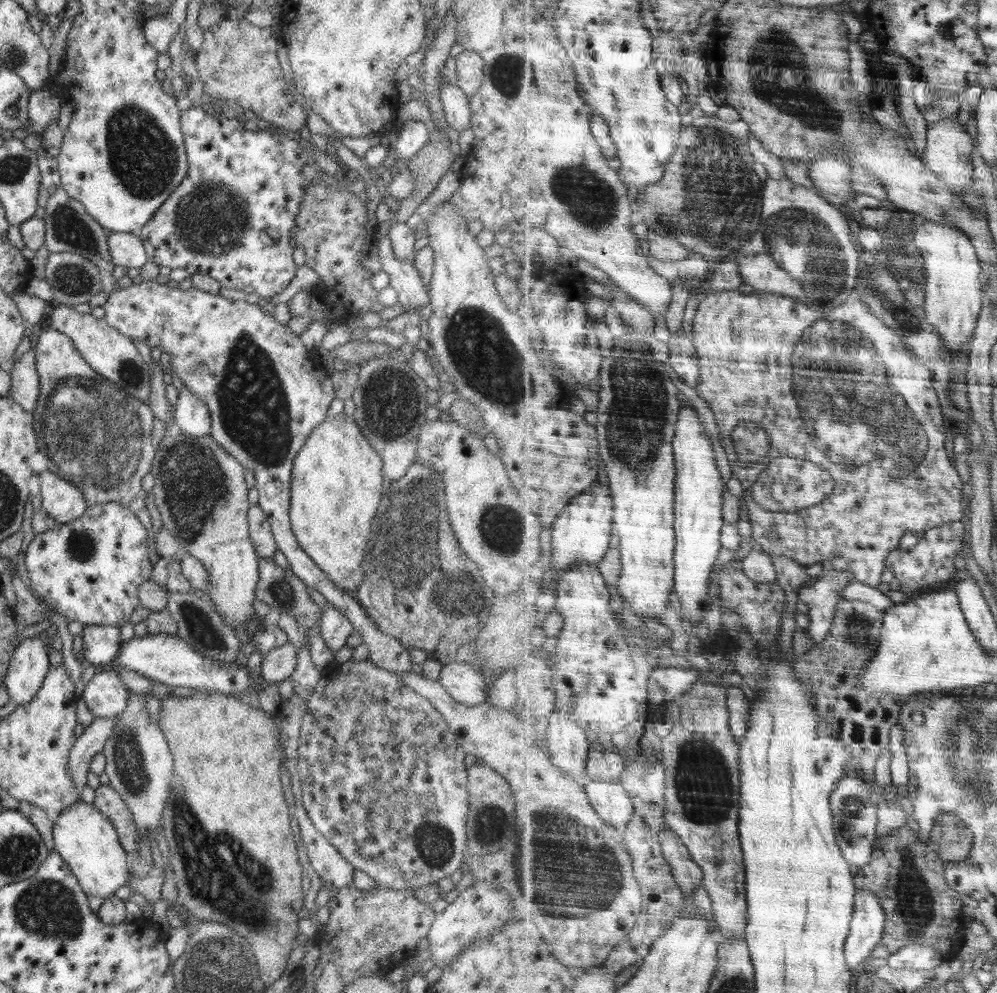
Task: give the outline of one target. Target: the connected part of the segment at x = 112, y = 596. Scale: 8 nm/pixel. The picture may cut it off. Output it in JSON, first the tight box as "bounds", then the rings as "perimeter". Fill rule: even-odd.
{"bounds":[26,502,153,627],"perimeter":[[[108,502],[103,504],[96,504],[95,506],[87,507],[81,517],[72,519],[70,522],[60,522],[54,528],[34,534],[30,544],[27,545],[26,550],[26,570],[28,571],[28,578],[32,582],[32,588],[40,594],[40,599],[45,608],[52,608],[54,612],[60,612],[68,621],[80,622],[86,625],[110,625],[113,627],[121,627],[128,623],[130,616],[134,614],[134,610],[141,606],[138,598],[138,587],[144,581],[150,578],[153,568],[150,564],[150,558],[147,547],[147,532],[144,525],[138,520],[138,517],[130,510],[120,504]]]}

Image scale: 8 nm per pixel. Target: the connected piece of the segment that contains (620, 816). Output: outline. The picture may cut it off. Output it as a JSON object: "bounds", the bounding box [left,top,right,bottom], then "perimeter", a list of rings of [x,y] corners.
{"bounds":[587,781,635,829],"perimeter":[[[592,781],[587,784],[590,800],[608,824],[627,829],[635,813],[635,802],[620,782]]]}

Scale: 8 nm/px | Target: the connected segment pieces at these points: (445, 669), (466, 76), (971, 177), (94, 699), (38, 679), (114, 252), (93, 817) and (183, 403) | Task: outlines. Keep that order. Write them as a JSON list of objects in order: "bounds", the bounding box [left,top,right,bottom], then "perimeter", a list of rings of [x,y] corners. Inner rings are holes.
[{"bounds":[437,662,489,706],"perimeter":[[[450,662],[443,665],[437,681],[459,704],[475,706],[489,702],[484,672],[470,663]]]},{"bounds":[455,50,484,96],"perimeter":[[[463,50],[455,56],[457,86],[468,96],[478,92],[483,82],[484,59],[473,50]]]},{"bounds":[922,116,978,196],"perimeter":[[[956,116],[932,125],[932,128],[929,129],[926,156],[922,156],[922,158],[944,182],[951,186],[952,192],[960,196],[960,193],[964,189],[968,189],[974,183],[978,183],[974,162],[972,162],[972,156],[974,156],[976,148],[977,146],[974,145],[974,136],[972,136],[966,125],[962,124],[958,116]]]},{"bounds":[80,671,128,718],"perimeter":[[[98,671],[85,685],[80,698],[95,717],[108,718],[128,707],[128,690],[116,671]]]},{"bounds":[3,635,49,708],"perimeter":[[[39,635],[21,641],[14,649],[3,683],[17,708],[36,696],[48,674],[49,658],[48,645]]]},{"bounds":[107,232,148,269],"perimeter":[[[114,232],[107,240],[114,265],[140,269],[148,262],[142,239],[137,233]]]},{"bounds":[53,800,128,899],"perimeter":[[[78,800],[70,808],[54,817],[53,841],[55,851],[68,864],[72,874],[88,896],[110,899],[116,890],[128,882],[128,853],[122,848],[119,836],[112,822],[93,804]]]},{"bounds":[174,386,211,439],"perimeter":[[[182,386],[175,405],[174,418],[178,430],[192,439],[211,435],[210,413],[198,396]]]}]

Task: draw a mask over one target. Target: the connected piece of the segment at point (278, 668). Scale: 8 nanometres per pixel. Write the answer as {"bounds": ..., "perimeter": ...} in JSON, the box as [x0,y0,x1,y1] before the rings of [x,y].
{"bounds":[261,642,297,683],"perimeter":[[[288,642],[280,648],[273,648],[265,655],[261,663],[261,678],[266,683],[280,682],[288,678],[296,668],[297,647]]]}

